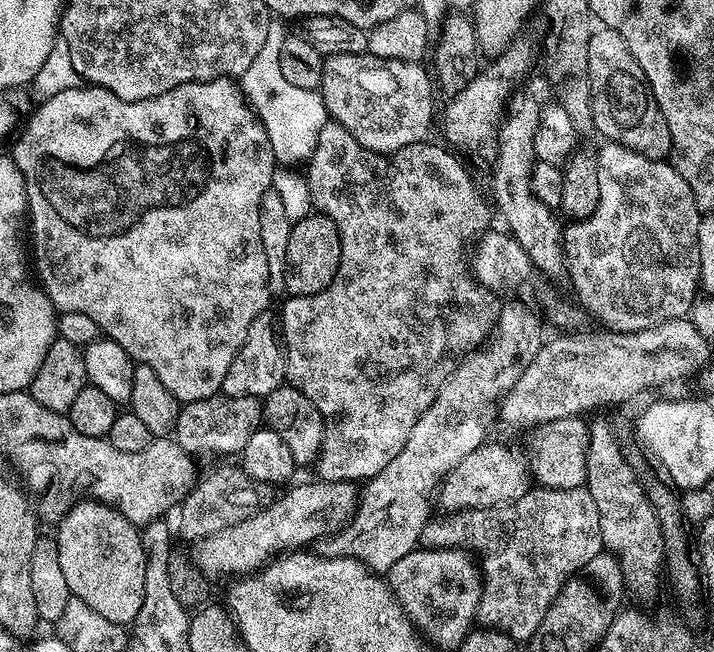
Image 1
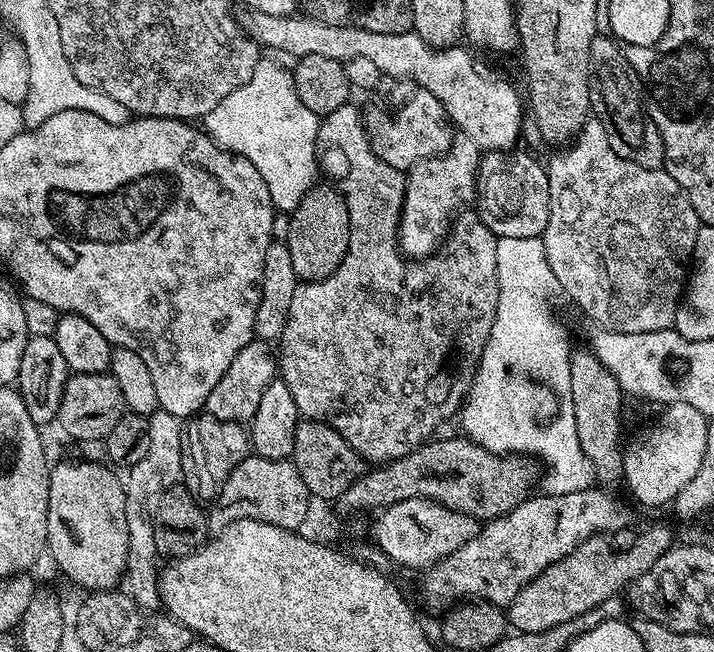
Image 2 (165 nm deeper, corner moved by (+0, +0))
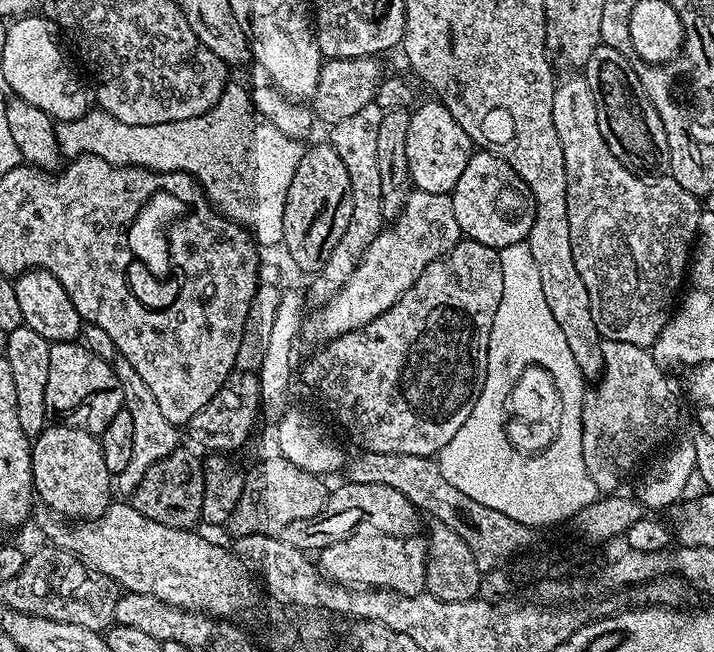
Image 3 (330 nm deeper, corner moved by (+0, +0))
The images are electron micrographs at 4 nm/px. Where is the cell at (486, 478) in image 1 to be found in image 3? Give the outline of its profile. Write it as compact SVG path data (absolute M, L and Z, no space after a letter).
M361 530L321 548L318 567L329 581L338 584L388 588L398 596L419 596L425 591L428 545L427 539L420 534L388 536L385 532Z

